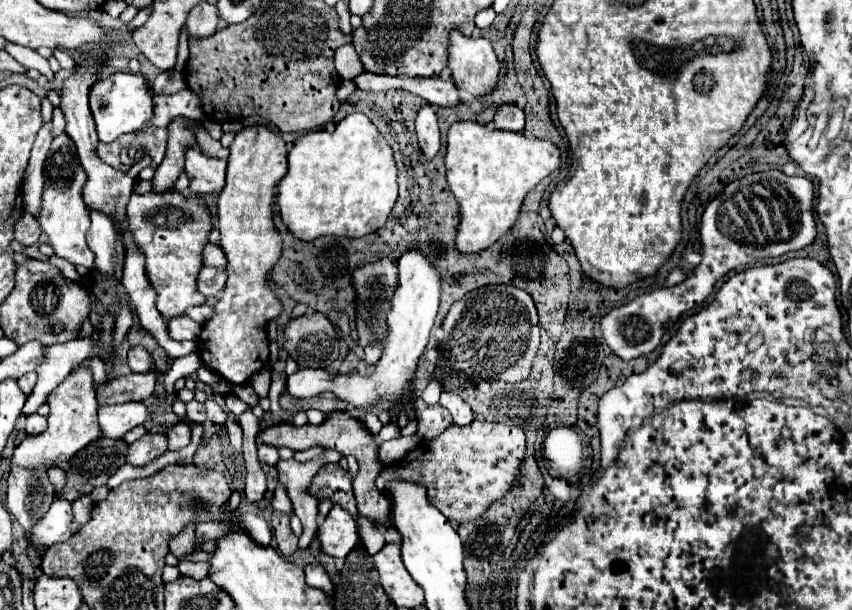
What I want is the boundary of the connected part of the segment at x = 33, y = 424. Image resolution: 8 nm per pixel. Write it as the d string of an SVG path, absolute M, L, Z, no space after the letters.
M39 413L29 415L25 423L27 423L27 425L25 425L27 435L39 435L39 433L43 433L43 431L47 429L47 419L45 419L45 417L41 417Z

